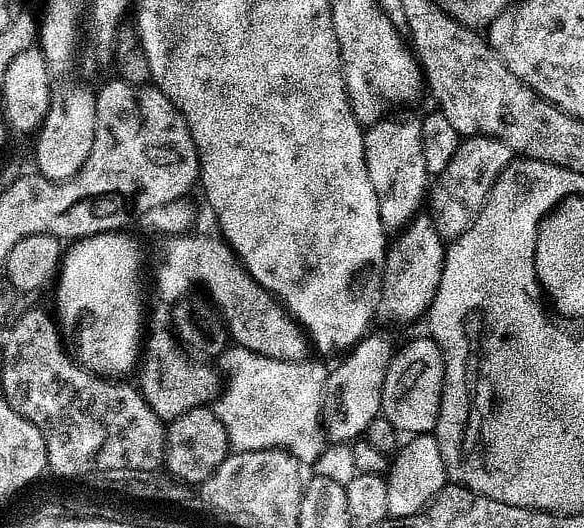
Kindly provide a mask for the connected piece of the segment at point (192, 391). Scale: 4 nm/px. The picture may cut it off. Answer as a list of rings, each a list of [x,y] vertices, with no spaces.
[[[157,331],[150,339],[148,336],[145,343],[146,353],[149,362],[160,361],[160,375],[157,377],[151,370],[145,370],[141,375],[139,390],[161,420],[166,423],[173,422],[199,407],[210,406],[217,401],[223,383],[222,374],[213,365],[205,365],[187,356],[188,348],[180,343],[174,332],[172,335],[169,331]]]

